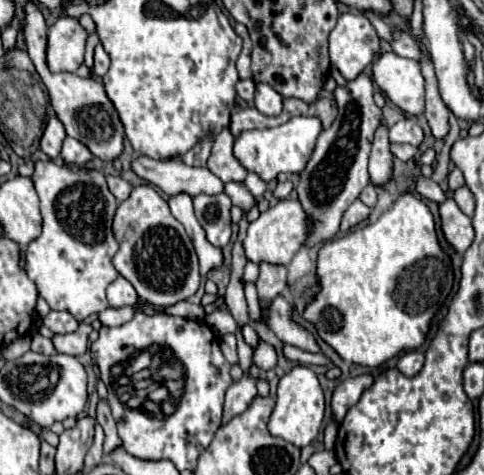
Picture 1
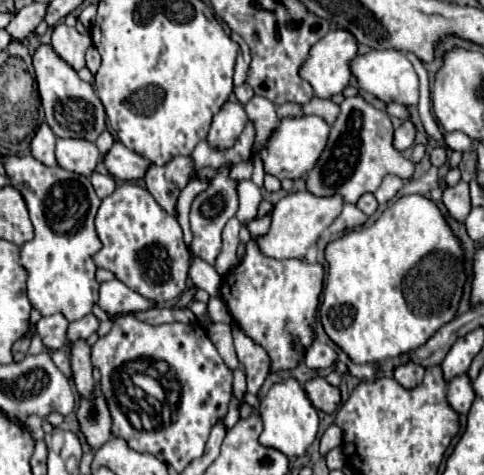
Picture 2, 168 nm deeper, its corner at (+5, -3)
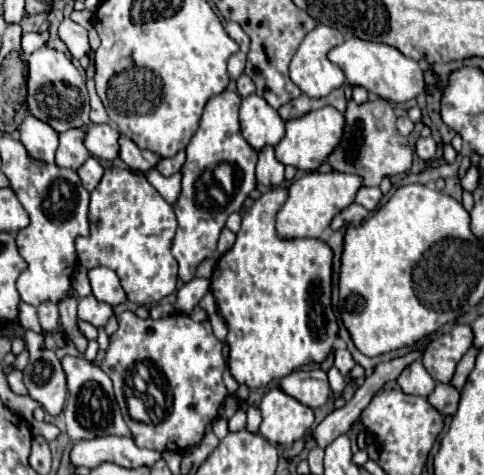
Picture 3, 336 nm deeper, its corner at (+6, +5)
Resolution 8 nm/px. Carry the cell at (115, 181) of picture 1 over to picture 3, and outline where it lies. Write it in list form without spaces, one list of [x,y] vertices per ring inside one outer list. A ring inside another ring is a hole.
[[[89,156],[89,158],[81,164],[81,168],[77,170],[77,174],[79,174],[83,186],[85,186],[89,192],[93,192],[93,188],[97,188],[99,180],[101,180],[101,176],[103,176],[103,166],[99,164],[97,158]]]

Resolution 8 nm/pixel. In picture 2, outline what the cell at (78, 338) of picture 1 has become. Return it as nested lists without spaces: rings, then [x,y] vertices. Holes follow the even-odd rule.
[[[86,314],[84,318],[70,322],[68,326],[68,342],[76,342],[76,340],[86,340],[92,332],[98,330],[98,320],[94,318],[94,314]]]

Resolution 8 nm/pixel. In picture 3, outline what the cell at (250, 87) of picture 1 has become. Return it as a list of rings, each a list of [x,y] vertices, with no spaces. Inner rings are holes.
[[[241,74],[239,80],[237,80],[237,90],[245,98],[245,96],[249,96],[249,94],[255,92],[255,84],[253,84],[253,80],[247,74]]]

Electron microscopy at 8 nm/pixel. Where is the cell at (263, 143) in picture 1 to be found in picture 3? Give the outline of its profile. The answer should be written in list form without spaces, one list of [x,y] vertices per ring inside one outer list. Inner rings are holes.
[[[325,106],[321,110],[315,110],[315,112],[309,112],[301,118],[297,118],[297,120],[289,120],[283,140],[275,146],[277,160],[283,164],[291,164],[305,172],[315,172],[341,142],[343,128],[345,128],[345,118],[333,106]]]

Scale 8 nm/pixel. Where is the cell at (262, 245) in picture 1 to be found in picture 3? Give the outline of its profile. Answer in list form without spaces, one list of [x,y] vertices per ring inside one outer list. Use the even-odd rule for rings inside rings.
[[[309,172],[295,180],[289,188],[289,198],[277,214],[277,230],[283,238],[319,238],[331,224],[333,216],[355,202],[363,178],[345,172]]]

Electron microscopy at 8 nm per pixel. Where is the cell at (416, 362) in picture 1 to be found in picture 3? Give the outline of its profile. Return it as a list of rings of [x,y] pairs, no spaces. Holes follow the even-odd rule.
[[[419,360],[411,362],[401,372],[401,376],[397,378],[397,384],[405,394],[421,396],[421,398],[427,398],[435,388],[435,380],[429,376],[429,372],[425,370],[425,366]]]

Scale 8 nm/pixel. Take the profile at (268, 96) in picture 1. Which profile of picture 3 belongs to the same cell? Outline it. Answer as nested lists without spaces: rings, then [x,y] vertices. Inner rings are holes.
[[[257,94],[243,98],[239,108],[239,124],[245,140],[257,150],[267,144],[277,146],[285,136],[285,122],[277,114],[277,110]]]

